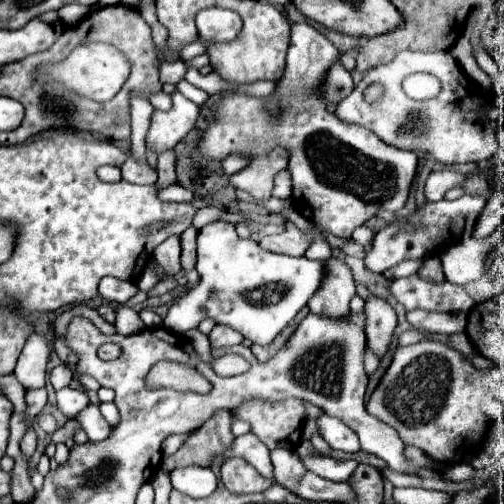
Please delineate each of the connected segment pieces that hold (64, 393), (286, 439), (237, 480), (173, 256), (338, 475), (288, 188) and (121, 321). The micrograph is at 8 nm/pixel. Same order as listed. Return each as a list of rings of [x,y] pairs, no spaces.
[[[62,388],[62,390],[58,390],[58,392],[56,392],[56,398],[58,398],[58,408],[60,408],[70,420],[74,420],[76,414],[90,404],[86,392],[74,390],[74,388]]]
[[[286,398],[278,402],[264,402],[264,400],[246,400],[232,412],[234,420],[244,420],[250,424],[252,432],[270,448],[286,448],[296,450],[302,442],[302,428],[306,422],[306,408],[304,402],[298,398]]]
[[[230,456],[222,464],[222,482],[234,494],[250,494],[264,492],[274,484],[274,480],[258,474],[254,466],[250,466],[244,458]]]
[[[170,236],[166,242],[154,248],[154,258],[166,274],[176,276],[180,272],[180,238]]]
[[[324,456],[306,458],[306,460],[302,460],[302,464],[310,472],[318,474],[320,478],[334,480],[334,482],[348,482],[358,466],[356,460],[334,460],[334,458],[324,458]]]
[[[284,168],[274,176],[274,196],[276,198],[290,198],[292,196],[292,176],[290,170]]]
[[[120,306],[116,310],[116,322],[114,322],[114,326],[116,326],[116,332],[124,334],[124,336],[136,334],[136,332],[140,332],[140,330],[146,328],[144,322],[140,320],[138,312],[132,310],[132,308],[128,308],[128,306]]]

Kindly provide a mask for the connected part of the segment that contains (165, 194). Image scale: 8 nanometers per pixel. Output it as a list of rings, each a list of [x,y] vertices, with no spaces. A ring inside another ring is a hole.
[[[174,184],[174,186],[170,186],[170,188],[164,188],[164,190],[158,194],[158,198],[160,198],[162,202],[192,202],[194,192],[192,192],[190,188],[184,188],[184,186],[180,186],[180,184]]]

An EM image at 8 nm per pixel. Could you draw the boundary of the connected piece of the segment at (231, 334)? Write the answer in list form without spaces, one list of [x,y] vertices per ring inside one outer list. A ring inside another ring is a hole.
[[[216,326],[216,328],[208,334],[208,338],[210,338],[210,346],[212,346],[212,348],[234,346],[234,344],[240,344],[240,342],[244,340],[236,330],[232,330],[232,328],[228,328],[228,326]]]

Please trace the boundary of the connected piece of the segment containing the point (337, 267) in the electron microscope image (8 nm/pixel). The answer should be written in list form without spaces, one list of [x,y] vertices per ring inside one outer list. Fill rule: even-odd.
[[[326,260],[326,278],[310,300],[312,314],[330,318],[350,318],[350,300],[356,294],[354,278],[342,260]]]

